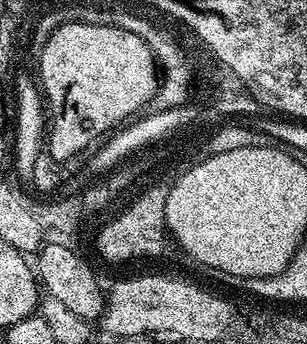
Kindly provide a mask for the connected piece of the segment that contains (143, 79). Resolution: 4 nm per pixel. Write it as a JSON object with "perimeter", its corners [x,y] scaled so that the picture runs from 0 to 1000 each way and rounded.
{"perimeter":[[[202,73],[127,142],[124,163],[124,244],[163,340],[150,442],[173,468],[241,462],[274,419],[306,416],[322,395],[349,398],[358,378],[388,375],[397,355],[427,352],[482,314],[492,291],[511,288],[508,166],[482,142],[479,122],[450,110],[450,99],[423,99],[423,87],[371,73]]]}

